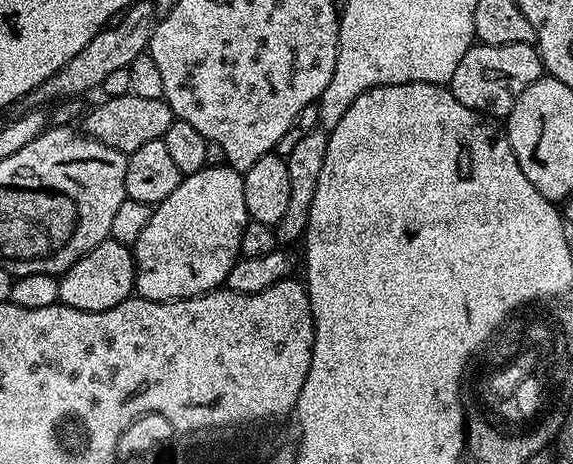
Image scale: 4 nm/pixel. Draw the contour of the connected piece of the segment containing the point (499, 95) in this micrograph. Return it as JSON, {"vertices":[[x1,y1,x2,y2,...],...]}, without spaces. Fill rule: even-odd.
{"vertices":[[475,43,460,59,456,75,452,75,449,90,464,107,474,112,504,119,512,111,516,99,543,76,542,56,534,45,484,45]]}

